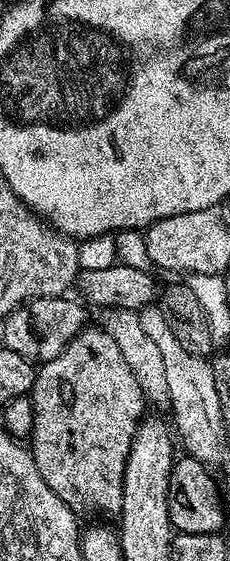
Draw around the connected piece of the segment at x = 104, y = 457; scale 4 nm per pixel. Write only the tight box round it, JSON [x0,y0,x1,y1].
[31,330,147,516]

